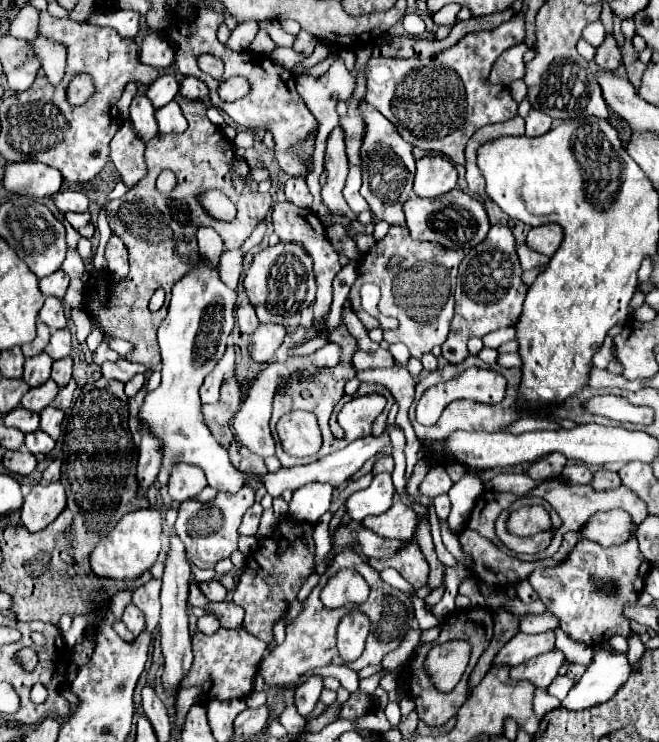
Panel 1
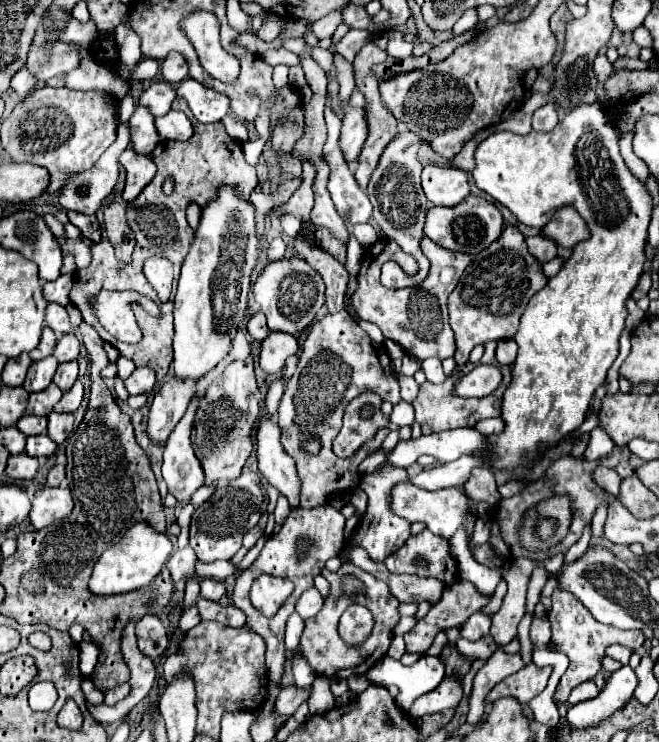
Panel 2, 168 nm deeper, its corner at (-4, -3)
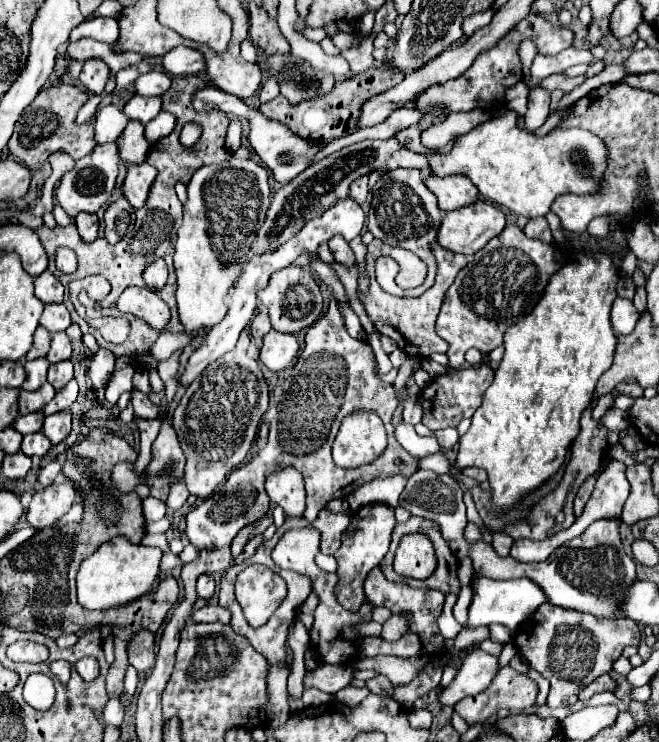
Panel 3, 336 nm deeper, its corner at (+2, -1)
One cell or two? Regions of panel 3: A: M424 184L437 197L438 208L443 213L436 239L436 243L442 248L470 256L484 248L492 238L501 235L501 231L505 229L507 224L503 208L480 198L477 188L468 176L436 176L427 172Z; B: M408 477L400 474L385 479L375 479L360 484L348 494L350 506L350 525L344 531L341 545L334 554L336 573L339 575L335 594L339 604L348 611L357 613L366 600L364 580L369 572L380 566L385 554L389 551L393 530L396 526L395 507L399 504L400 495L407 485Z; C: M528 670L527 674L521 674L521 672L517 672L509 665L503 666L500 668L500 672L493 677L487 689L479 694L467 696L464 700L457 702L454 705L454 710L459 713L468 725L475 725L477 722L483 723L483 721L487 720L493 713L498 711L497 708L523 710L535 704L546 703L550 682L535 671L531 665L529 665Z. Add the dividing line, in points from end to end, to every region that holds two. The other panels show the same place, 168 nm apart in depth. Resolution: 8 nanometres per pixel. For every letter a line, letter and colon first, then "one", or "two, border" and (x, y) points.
A: two, border (479, 198), (472, 203), (449, 210), (443, 214)
B: two, border (394, 508), (387, 503), (372, 501), (364, 503), (355, 511), (350, 512)
C: two, border (527, 673), (537, 685), (536, 703)

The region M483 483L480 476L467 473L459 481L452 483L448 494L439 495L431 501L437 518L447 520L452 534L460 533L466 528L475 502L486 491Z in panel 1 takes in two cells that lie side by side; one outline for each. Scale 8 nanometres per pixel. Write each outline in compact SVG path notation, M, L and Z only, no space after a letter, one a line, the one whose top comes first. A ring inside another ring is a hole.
M470 473L463 475L459 481L452 483L448 493L451 511L446 519L452 534L460 533L466 528L468 516L471 514L475 502L486 491L483 483L484 481L480 476Z
M443 494L435 497L431 504L435 507L435 513L437 518L446 520L451 511L451 501L449 500L449 494Z

